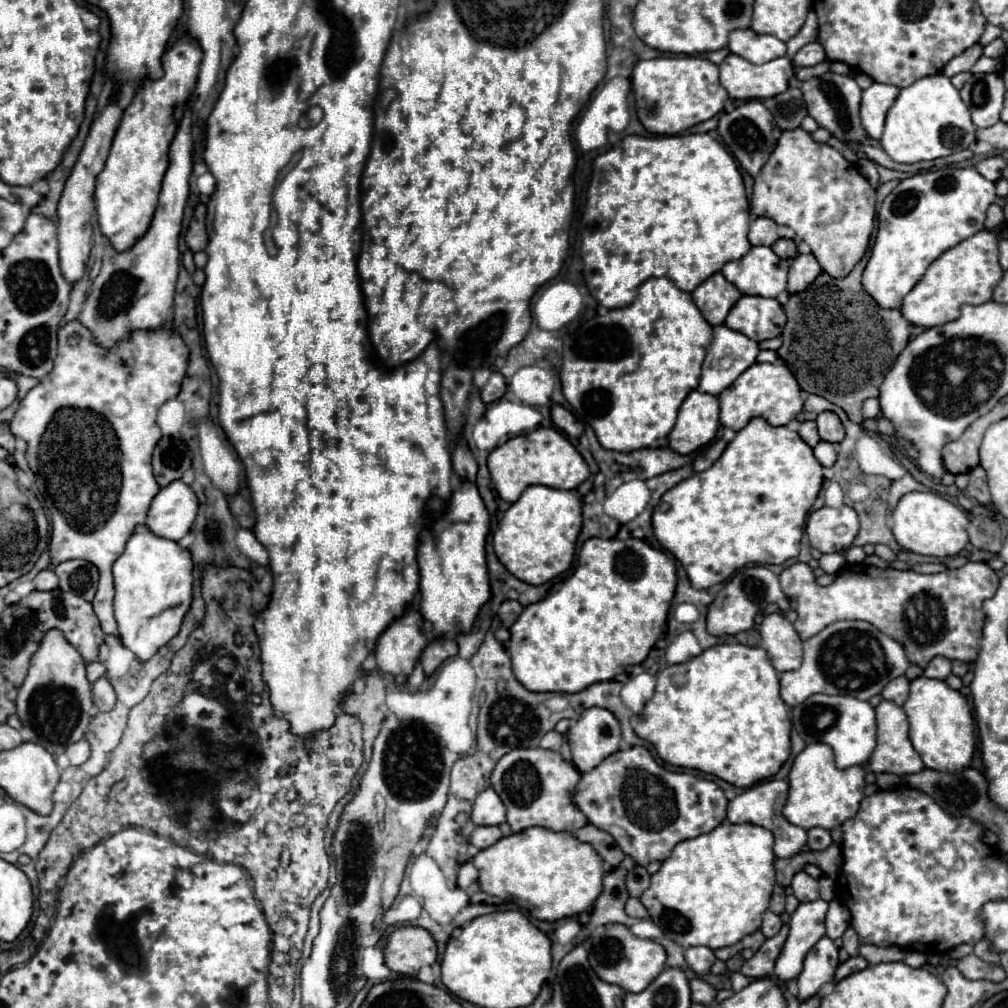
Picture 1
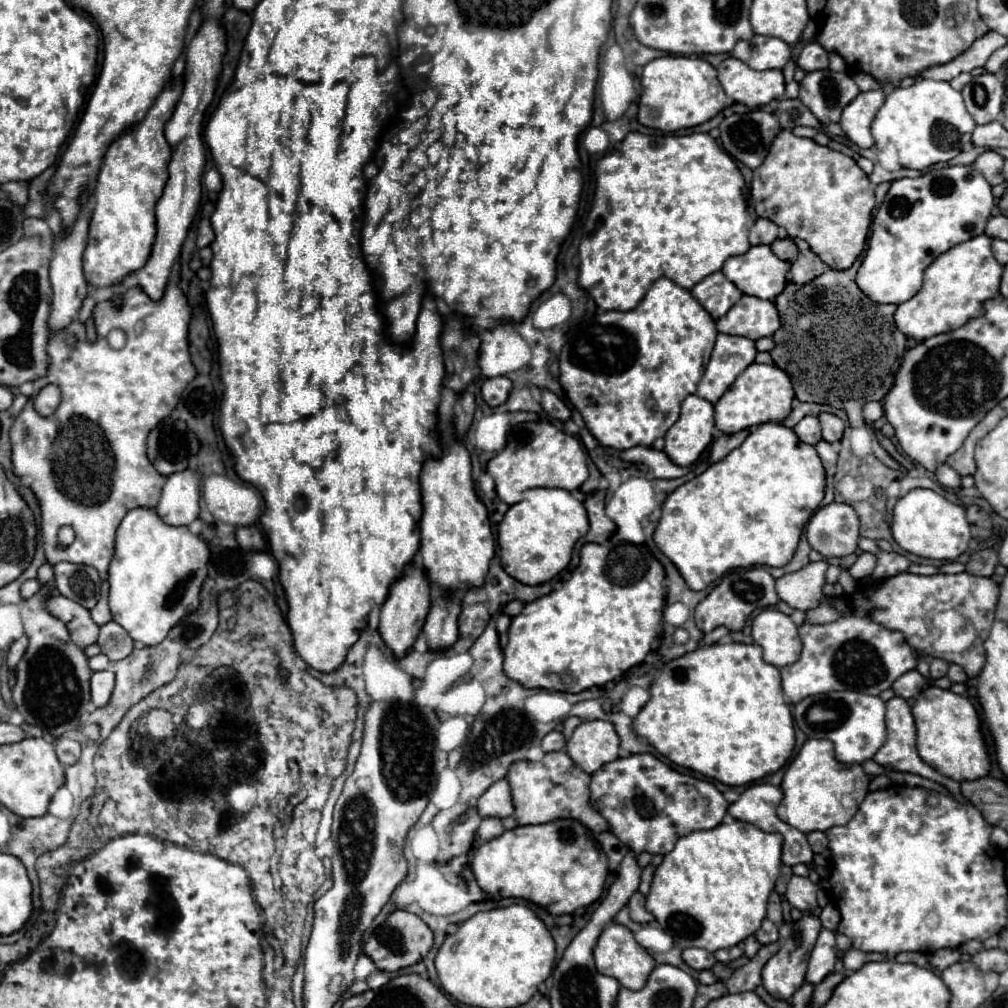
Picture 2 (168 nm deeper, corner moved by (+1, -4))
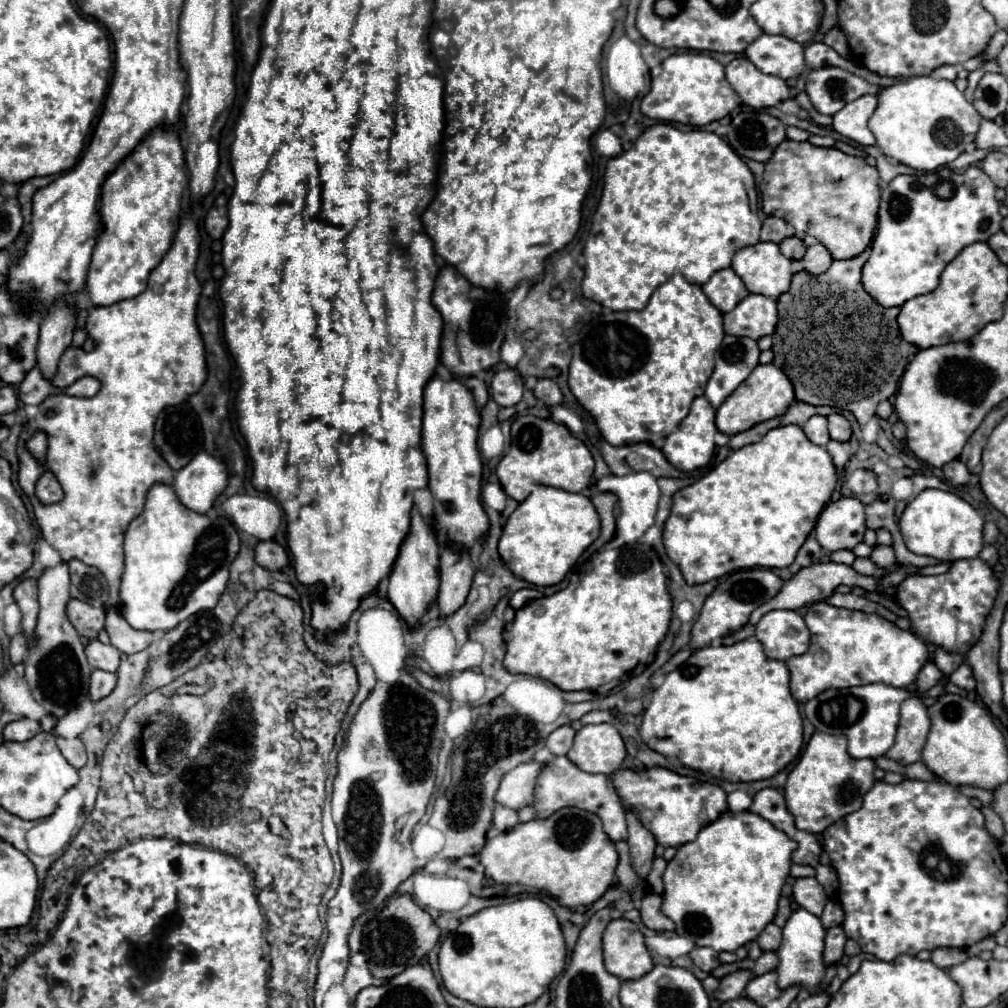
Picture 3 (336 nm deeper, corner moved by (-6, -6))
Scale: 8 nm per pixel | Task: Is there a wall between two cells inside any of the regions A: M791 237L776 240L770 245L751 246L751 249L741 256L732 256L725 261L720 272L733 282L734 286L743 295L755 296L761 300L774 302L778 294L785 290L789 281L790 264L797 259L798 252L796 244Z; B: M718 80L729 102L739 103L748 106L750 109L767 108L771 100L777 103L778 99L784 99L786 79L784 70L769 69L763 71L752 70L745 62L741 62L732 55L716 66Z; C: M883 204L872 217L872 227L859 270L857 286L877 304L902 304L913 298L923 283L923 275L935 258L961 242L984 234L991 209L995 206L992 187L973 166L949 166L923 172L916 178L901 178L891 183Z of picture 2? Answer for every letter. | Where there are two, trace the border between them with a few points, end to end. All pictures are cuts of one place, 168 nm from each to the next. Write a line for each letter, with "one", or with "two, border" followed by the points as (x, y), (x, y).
A: two, border (770, 245), (770, 248), (779, 257), (790, 263)
B: one
C: one

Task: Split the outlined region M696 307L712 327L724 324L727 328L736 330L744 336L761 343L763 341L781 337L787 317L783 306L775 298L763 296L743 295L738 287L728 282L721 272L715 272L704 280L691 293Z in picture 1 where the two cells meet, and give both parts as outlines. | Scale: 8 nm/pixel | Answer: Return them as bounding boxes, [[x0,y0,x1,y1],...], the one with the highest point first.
[[691,272,743,327],[724,295,787,343]]

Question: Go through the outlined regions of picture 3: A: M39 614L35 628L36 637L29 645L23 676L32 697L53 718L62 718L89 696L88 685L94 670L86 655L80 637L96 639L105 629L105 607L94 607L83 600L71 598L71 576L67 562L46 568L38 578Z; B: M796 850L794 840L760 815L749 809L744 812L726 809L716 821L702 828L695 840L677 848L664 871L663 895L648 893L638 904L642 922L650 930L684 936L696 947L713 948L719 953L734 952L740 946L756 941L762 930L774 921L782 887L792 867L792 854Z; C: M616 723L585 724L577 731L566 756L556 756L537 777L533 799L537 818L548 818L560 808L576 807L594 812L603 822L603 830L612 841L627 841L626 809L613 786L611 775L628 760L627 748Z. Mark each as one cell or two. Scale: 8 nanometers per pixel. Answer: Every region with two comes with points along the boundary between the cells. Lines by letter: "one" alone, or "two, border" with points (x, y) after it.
A: two, border (71, 598), (66, 604), (65, 612), (67, 619), (80, 636)
B: two, border (663, 895), (661, 911), (674, 925), (675, 931)
C: two, border (565, 756), (585, 771), (590, 773), (608, 773), (610, 775)

